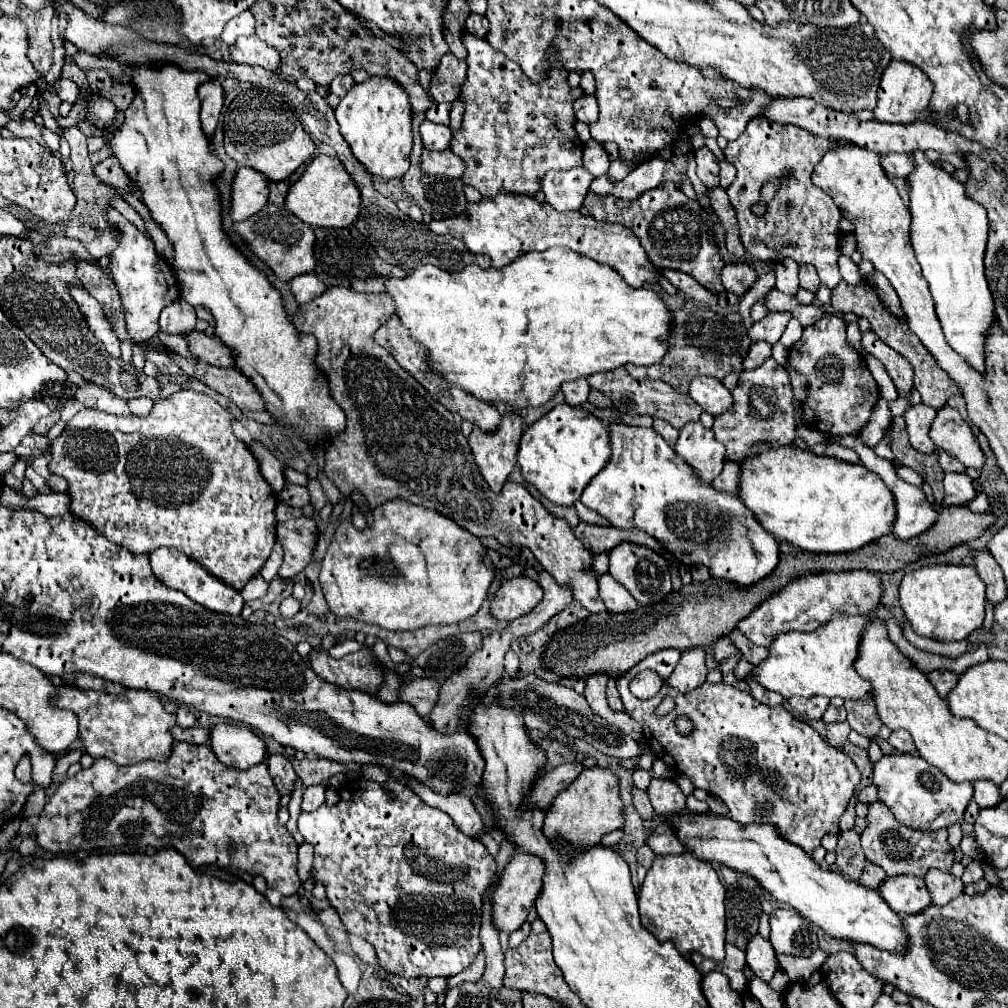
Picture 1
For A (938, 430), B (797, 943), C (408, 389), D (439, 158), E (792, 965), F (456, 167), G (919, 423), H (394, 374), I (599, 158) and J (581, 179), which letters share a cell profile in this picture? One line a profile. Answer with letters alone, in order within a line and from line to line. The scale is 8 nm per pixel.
A
B
C H
D F
E
G
I
J

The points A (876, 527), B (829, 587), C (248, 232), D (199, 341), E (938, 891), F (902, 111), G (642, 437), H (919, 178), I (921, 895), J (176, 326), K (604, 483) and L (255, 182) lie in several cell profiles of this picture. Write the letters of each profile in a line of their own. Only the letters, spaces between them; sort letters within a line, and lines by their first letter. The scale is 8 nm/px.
A
B
C
D
E
F
G K
H
I
J
L

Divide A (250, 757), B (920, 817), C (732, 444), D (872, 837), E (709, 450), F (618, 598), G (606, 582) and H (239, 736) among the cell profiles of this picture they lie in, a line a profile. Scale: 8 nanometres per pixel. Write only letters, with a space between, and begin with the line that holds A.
A H
B
C
D
E
F G

